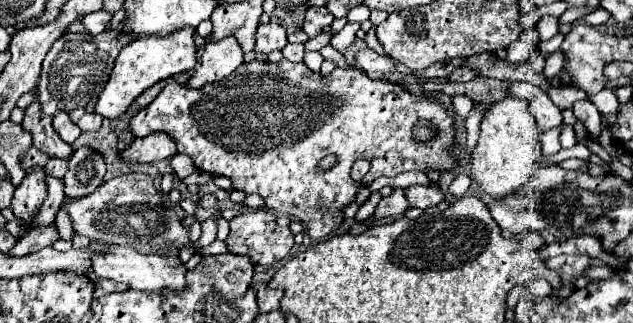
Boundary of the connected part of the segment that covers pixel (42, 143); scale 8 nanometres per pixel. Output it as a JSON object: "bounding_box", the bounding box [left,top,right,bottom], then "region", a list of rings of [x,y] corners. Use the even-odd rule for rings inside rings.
{"bounding_box":[23,94,71,158],"region":[[[35,94],[35,100],[25,108],[25,118],[23,118],[23,128],[33,134],[33,146],[49,154],[51,158],[69,158],[71,156],[71,146],[59,138],[59,134],[51,126],[51,116],[43,116],[39,98]]]}

